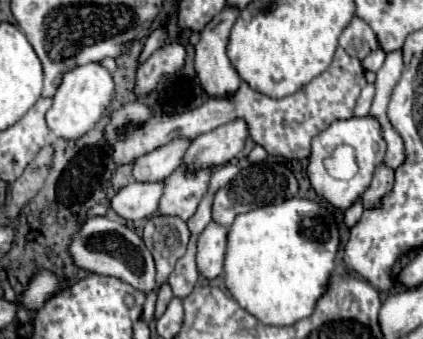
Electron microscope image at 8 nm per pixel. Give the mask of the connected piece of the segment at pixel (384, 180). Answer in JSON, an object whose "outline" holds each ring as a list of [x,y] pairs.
{"outline":[[[384,162],[374,170],[372,174],[372,182],[368,186],[368,190],[362,194],[362,204],[366,210],[378,208],[378,204],[382,202],[382,198],[386,194],[390,194],[390,188],[394,186],[394,170],[388,168]]]}

